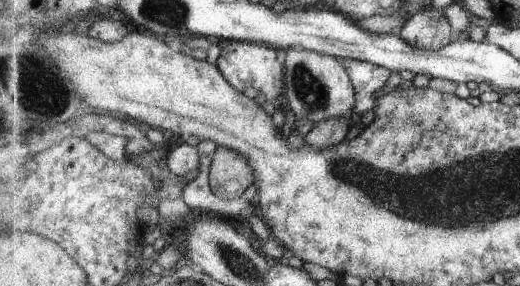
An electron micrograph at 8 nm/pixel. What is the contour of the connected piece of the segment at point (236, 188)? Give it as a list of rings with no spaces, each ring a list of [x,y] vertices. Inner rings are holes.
[[[218,146],[210,167],[210,187],[218,198],[233,200],[254,185],[254,172],[246,158]]]

